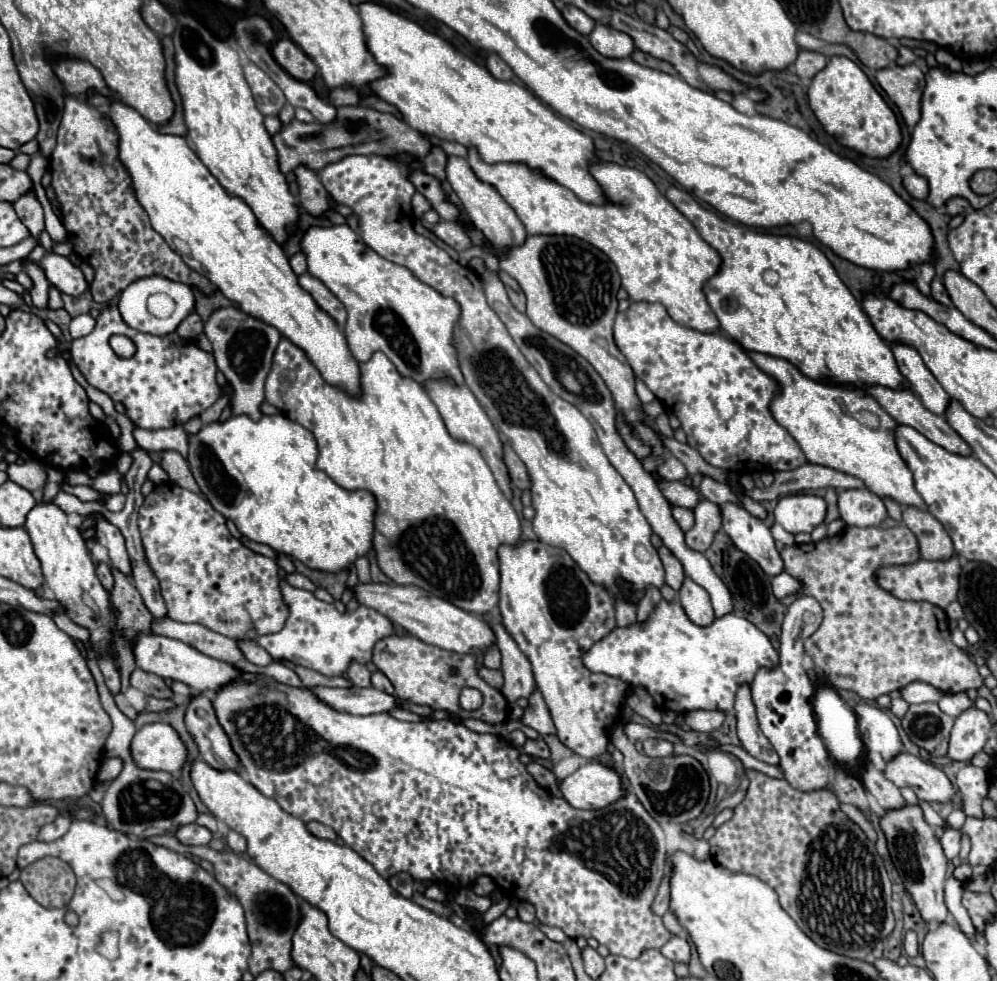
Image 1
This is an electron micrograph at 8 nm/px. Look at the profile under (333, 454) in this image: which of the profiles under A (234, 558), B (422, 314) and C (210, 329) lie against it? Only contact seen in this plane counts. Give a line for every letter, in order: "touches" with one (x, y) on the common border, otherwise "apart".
A: apart
B: touches (393, 364)
C: touches (270, 367)

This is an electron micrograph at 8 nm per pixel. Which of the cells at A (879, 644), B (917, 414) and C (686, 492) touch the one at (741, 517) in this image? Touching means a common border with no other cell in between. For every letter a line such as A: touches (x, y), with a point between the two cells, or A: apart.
A: touches (782, 560)
B: apart
C: apart

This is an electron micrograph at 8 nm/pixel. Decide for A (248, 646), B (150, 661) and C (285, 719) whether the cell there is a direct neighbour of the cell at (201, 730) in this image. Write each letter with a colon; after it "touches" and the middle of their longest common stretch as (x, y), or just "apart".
A: apart
B: touches (202, 692)
C: touches (225, 732)

